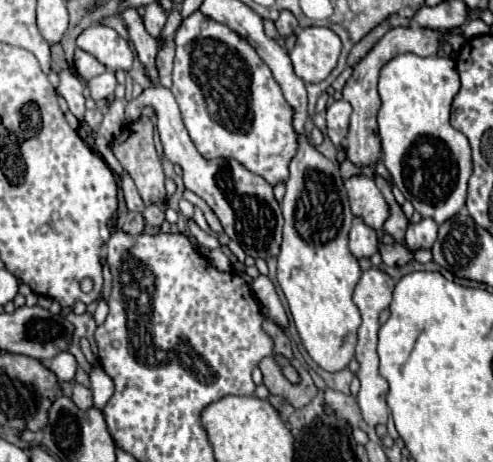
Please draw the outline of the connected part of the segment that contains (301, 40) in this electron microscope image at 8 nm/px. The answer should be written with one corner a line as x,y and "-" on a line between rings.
307,27
297,35
297,43
289,53
295,73
305,83
323,81
337,65
341,39
327,27

